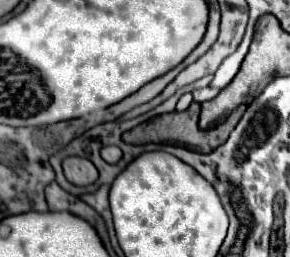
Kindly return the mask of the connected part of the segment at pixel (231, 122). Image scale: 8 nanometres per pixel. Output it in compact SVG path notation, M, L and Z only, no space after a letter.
M239 105L223 123L219 123L217 127L209 129L209 131L203 131L199 129L197 125L197 109L187 109L183 113L175 111L175 113L169 113L169 115L161 115L161 117L155 117L147 123L141 123L139 127L123 133L123 141L125 143L133 143L133 145L143 145L143 143L177 143L177 145L183 145L187 149L193 149L193 151L201 151L201 153L209 153L213 149L217 149L223 141L227 141L229 133L235 129L235 125L239 123L243 111L247 107L245 105Z

